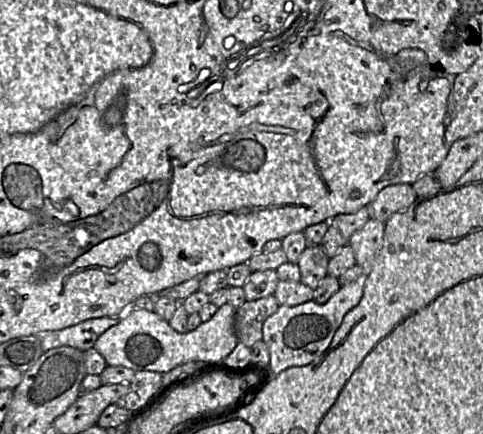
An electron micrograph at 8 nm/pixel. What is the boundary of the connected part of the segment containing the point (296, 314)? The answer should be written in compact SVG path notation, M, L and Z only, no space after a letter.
M363 273L355 281L341 288L324 304L310 300L297 306L280 305L263 324L263 338L269 349L271 376L295 366L305 366L320 357L328 348L345 315L361 300L368 278Z

